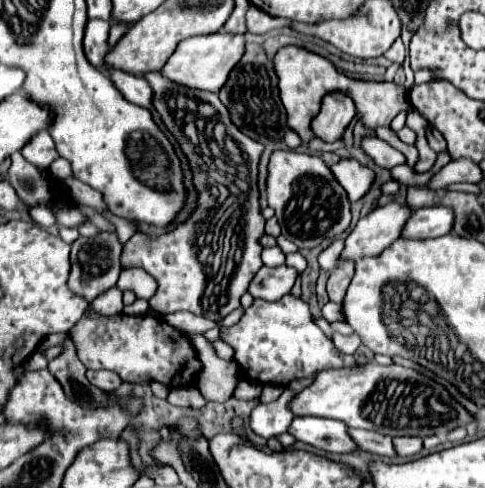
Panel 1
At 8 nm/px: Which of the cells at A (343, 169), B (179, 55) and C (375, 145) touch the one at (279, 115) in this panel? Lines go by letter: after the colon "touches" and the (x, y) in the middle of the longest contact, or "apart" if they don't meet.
A: apart
B: touches (232, 68)
C: apart

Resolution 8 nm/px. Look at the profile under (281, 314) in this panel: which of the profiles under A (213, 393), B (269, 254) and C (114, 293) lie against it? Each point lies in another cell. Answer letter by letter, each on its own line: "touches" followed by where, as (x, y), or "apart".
A: touches (238, 369)
B: apart
C: apart

